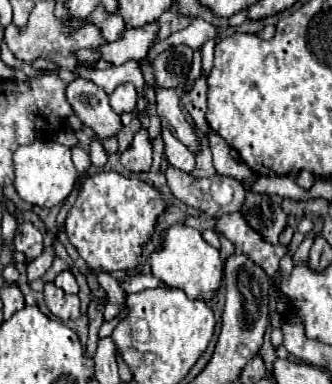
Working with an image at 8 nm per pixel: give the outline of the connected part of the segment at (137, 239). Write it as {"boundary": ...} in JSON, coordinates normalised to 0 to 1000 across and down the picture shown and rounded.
{"boundary":[[[298,448],[298,453],[256,469],[238,516],[226,521],[220,542],[202,557],[196,604],[202,604],[208,630],[226,641],[238,667],[256,677],[256,688],[286,714],[292,708],[334,714],[334,708],[364,703],[389,719],[407,719],[407,714],[419,714],[413,693],[425,682],[431,641],[443,630],[455,630],[455,615],[467,604],[467,583],[473,583],[479,563],[497,552],[497,542],[503,542],[503,531],[491,526],[473,490],[449,484],[425,464],[383,464],[370,453],[352,453],[352,448]]]}

